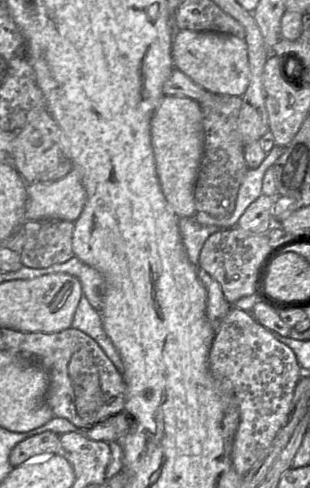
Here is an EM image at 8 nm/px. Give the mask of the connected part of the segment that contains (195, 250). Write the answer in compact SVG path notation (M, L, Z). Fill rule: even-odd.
M193 216L189 218L180 218L179 230L190 262L198 266L199 257L207 239L213 233L224 229L213 225L201 225Z

